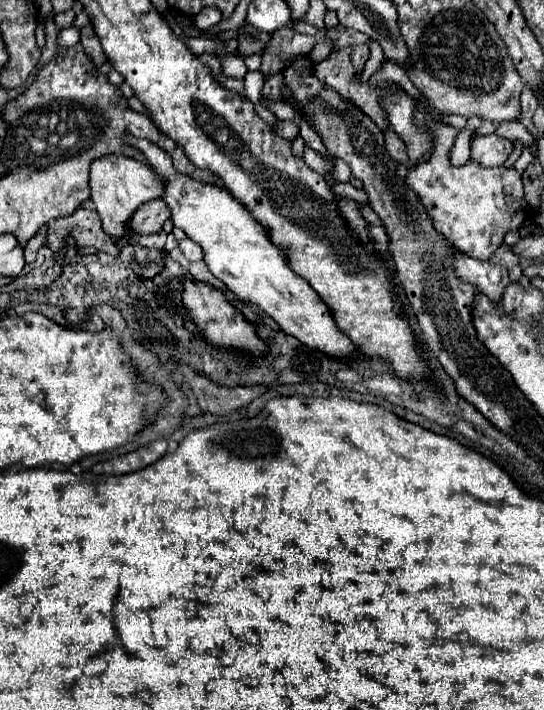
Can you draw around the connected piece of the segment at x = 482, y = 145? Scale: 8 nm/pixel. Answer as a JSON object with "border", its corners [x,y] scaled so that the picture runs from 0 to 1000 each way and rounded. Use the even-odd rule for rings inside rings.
{"border":[[[917,190],[873,193],[866,201],[866,224],[881,227],[888,235],[921,235],[943,213],[943,201]]]}

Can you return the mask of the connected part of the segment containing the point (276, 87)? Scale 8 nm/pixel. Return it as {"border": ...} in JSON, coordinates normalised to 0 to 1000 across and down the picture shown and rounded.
{"border":[[[506,103],[506,106],[498,106],[498,108],[483,117],[480,134],[483,134],[483,137],[494,137],[494,139],[502,139],[502,142],[520,142],[520,139],[517,139],[517,123],[520,123],[517,106]]]}

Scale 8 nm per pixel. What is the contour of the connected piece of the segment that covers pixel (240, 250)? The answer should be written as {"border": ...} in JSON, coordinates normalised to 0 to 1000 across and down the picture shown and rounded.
{"border":[[[226,193],[233,207],[248,207],[267,218],[278,241],[300,255],[300,283],[314,297],[314,311],[322,320],[336,323],[347,337],[355,337],[373,351],[373,365],[384,382],[410,396],[443,424],[472,430],[480,438],[502,446],[502,452],[528,469],[550,477],[572,492],[586,492],[608,503],[642,503],[653,486],[638,472],[631,472],[608,438],[586,421],[579,407],[546,385],[539,385],[517,359],[517,354],[494,339],[483,320],[458,303],[458,297],[425,277],[414,263],[362,255],[355,249],[333,246],[318,238],[307,213],[278,201],[274,196]]]}

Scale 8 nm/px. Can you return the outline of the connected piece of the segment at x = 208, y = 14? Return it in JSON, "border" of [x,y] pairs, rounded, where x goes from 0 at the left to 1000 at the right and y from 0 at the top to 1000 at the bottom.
{"border":[[[388,10],[366,15],[366,21],[355,24],[355,35],[366,38],[366,41],[377,41],[377,44],[395,38],[395,35],[403,35],[403,32],[406,32],[406,15],[403,13],[388,13]]]}

